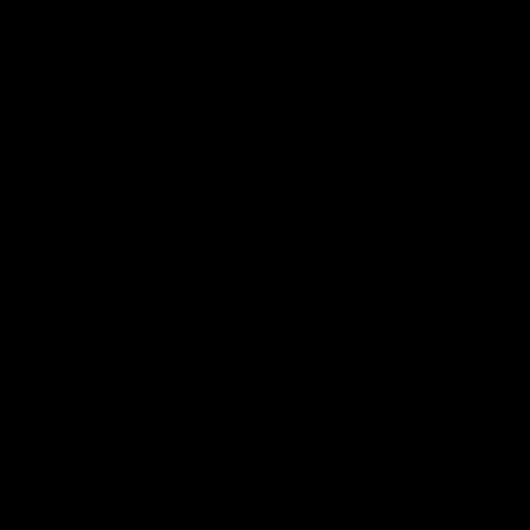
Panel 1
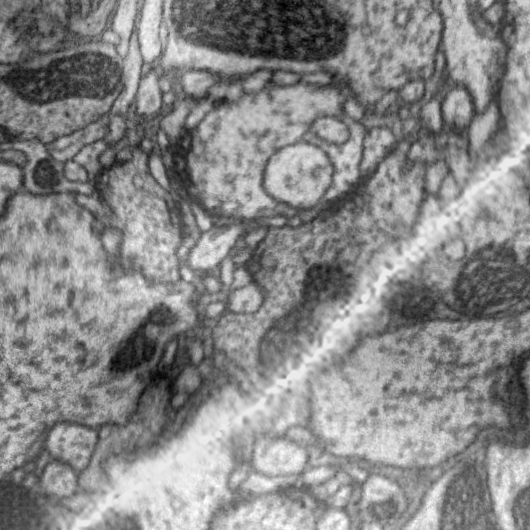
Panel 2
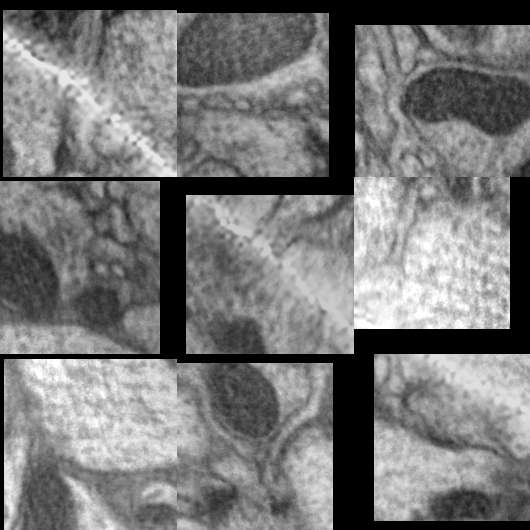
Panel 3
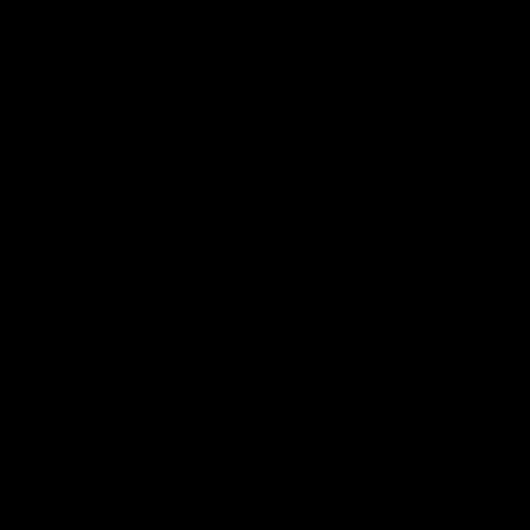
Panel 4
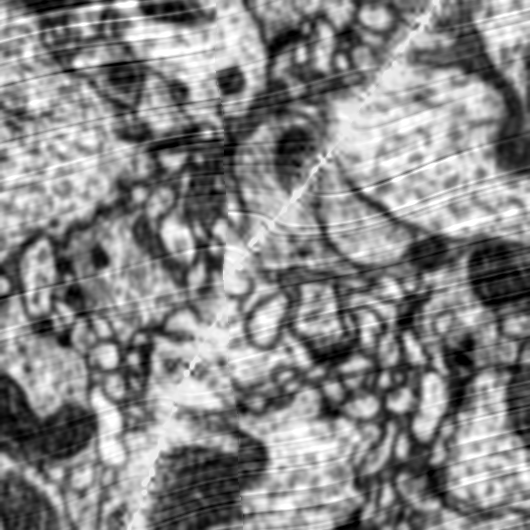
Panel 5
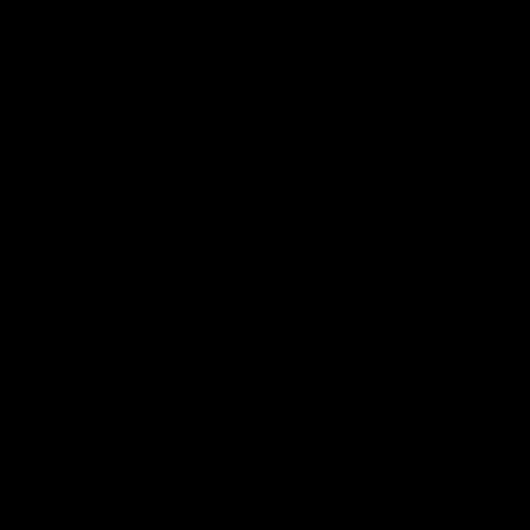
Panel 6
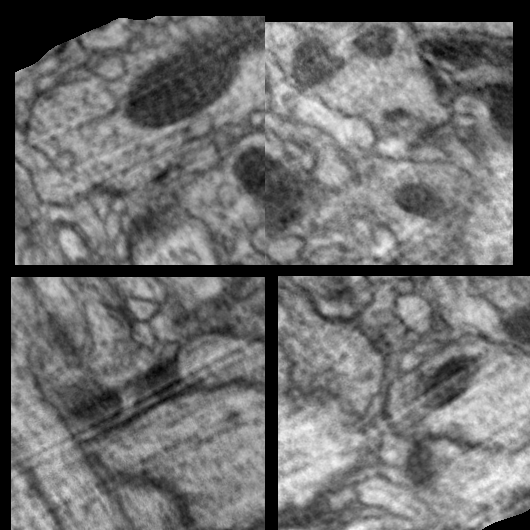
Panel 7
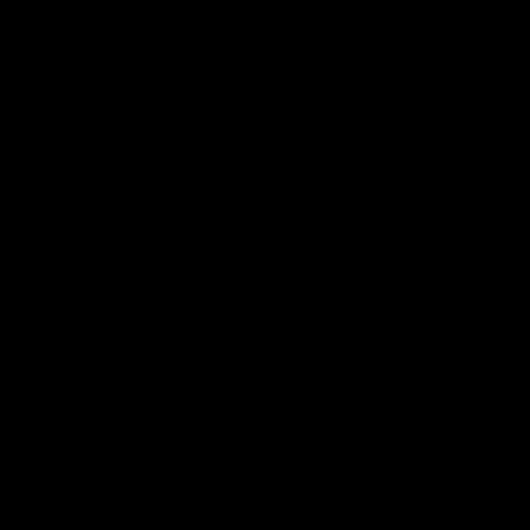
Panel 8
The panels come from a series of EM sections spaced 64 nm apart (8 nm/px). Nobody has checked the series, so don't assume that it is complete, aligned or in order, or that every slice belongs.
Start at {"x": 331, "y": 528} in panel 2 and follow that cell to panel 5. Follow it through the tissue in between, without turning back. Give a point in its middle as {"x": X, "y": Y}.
{"x": 376, "y": 16}

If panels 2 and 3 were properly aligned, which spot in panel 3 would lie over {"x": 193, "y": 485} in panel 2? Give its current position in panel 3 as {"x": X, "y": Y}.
{"x": 312, "y": 490}

